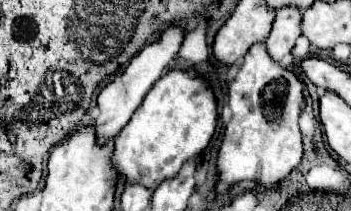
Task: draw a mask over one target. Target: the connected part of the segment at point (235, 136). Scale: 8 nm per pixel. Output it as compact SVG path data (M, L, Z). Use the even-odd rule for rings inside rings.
M264 43L250 47L244 65L238 69L238 75L230 83L228 105L232 109L232 119L226 127L226 135L218 153L218 193L228 191L230 185L244 179L274 187L300 163L302 137L298 129L298 115L302 89L302 81L292 71L276 63L266 53Z

